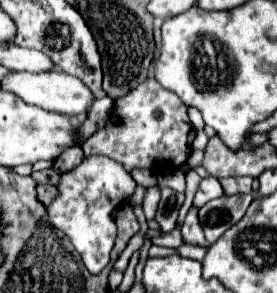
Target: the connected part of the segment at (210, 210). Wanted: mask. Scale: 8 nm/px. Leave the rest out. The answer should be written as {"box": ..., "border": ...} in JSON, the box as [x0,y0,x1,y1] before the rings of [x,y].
{"box":[199,194,253,244],"border":[[[251,194],[221,196],[199,208],[199,222],[203,226],[207,242],[209,244],[217,242],[217,238],[223,232],[227,232],[235,222],[239,222],[251,200],[253,200]]]}

